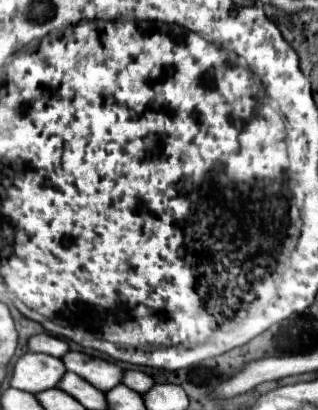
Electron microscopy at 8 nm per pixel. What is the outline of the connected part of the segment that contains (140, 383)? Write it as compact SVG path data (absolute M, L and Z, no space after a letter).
M126 370L124 378L122 378L122 384L128 386L130 390L136 390L138 394L144 394L146 390L150 390L154 386L154 380L148 374L144 374L144 372Z

